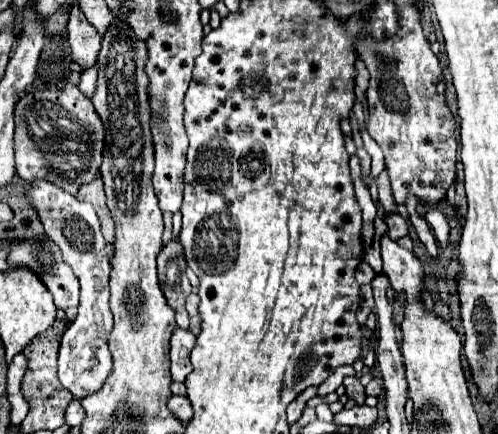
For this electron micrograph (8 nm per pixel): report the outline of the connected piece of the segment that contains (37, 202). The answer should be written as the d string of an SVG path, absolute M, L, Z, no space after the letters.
M31 180L27 196L37 210L45 234L61 248L63 260L71 266L73 274L81 282L81 302L79 314L69 330L63 334L59 354L57 354L57 372L61 384L75 396L85 398L91 392L97 392L105 378L111 372L111 354L107 348L107 334L113 328L113 314L109 310L109 248L103 240L99 218L91 204L79 202L67 190L47 182Z

